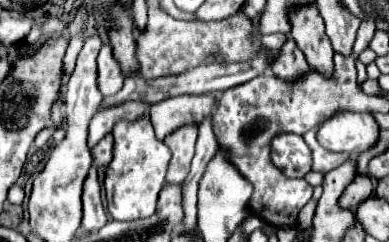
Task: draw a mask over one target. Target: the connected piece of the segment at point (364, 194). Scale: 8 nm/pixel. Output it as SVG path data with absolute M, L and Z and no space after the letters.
M356 176L344 194L340 196L340 206L344 208L356 208L360 202L364 202L372 194L372 184L368 176Z

